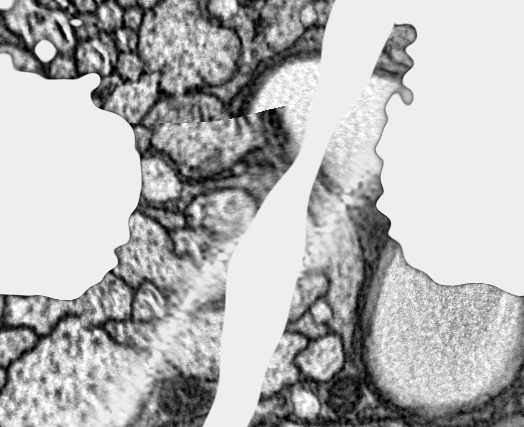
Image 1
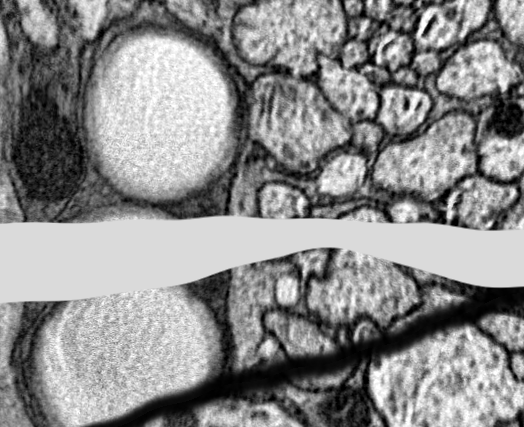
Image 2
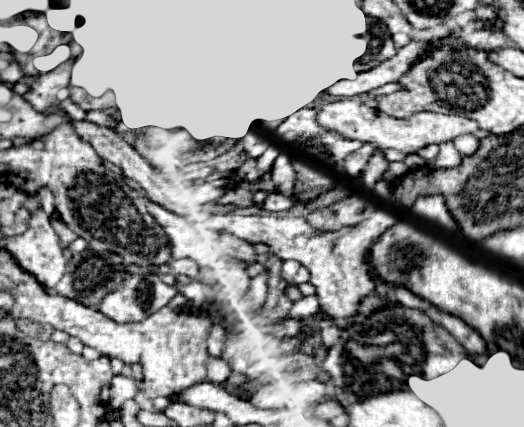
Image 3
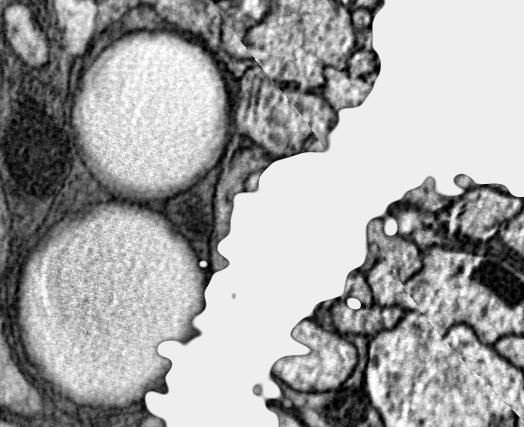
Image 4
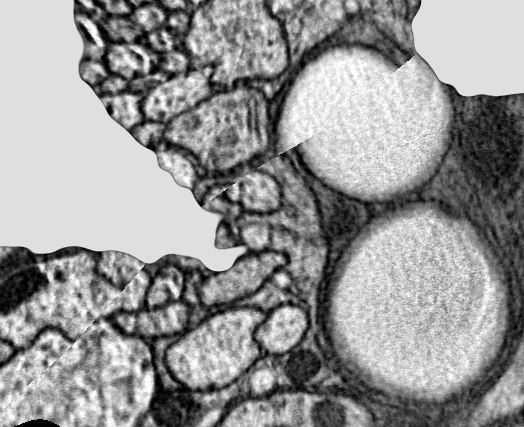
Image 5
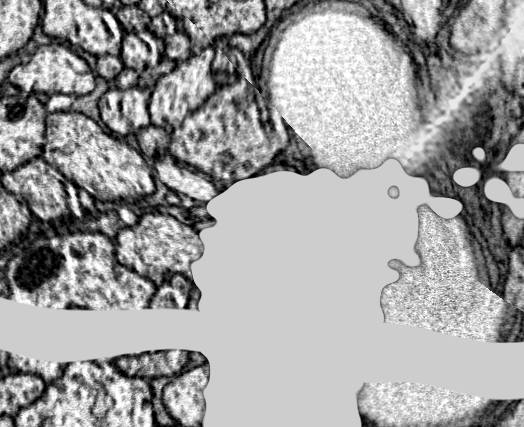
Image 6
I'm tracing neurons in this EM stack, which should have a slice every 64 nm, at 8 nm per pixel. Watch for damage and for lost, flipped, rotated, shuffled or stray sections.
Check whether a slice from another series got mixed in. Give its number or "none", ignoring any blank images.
3

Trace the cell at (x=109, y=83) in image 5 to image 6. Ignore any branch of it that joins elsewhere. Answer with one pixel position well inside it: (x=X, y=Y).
(x=126, y=79)

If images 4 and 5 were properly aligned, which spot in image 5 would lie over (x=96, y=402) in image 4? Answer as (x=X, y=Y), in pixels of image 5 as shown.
(x=421, y=398)

